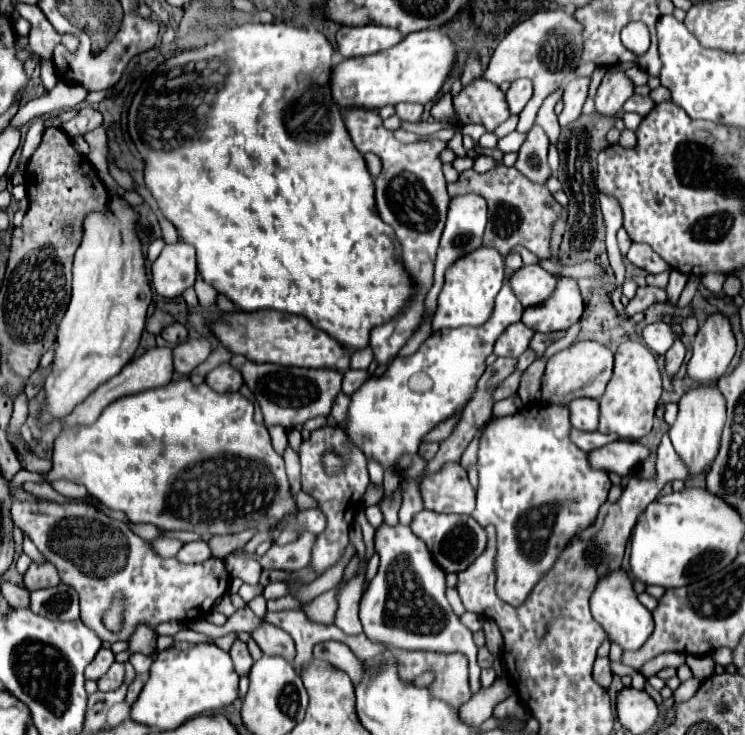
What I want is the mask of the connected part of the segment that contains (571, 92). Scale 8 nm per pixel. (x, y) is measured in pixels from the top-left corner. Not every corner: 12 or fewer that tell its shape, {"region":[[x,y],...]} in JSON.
{"region":[[572,79],[564,89],[560,127],[580,117],[590,79]]}

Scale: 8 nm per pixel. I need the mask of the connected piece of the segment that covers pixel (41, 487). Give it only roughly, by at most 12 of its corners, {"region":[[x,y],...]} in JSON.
{"region":[[25,482],[27,492],[58,503],[70,503],[50,483]]}

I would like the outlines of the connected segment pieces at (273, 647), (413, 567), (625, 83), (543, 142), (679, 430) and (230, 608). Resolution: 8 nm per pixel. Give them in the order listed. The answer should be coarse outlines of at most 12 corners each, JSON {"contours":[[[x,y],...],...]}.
{"contours":[[[262,621],[250,635],[264,655],[294,661],[294,641]],[[410,527],[376,531],[380,567],[360,601],[364,633],[404,651],[464,653],[472,631],[446,573]],[[622,71],[606,73],[596,95],[598,115],[620,119],[622,105],[634,93],[634,85]],[[534,123],[514,167],[544,185],[550,177],[544,129]],[[716,387],[678,405],[670,439],[688,477],[708,471],[726,421]],[[228,593],[216,601],[214,609],[226,617],[236,613]]]}

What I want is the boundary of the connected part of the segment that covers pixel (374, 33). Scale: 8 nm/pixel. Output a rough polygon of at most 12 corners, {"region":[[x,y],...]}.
{"region":[[342,25],[336,33],[342,57],[386,51],[402,33],[384,25]]}

